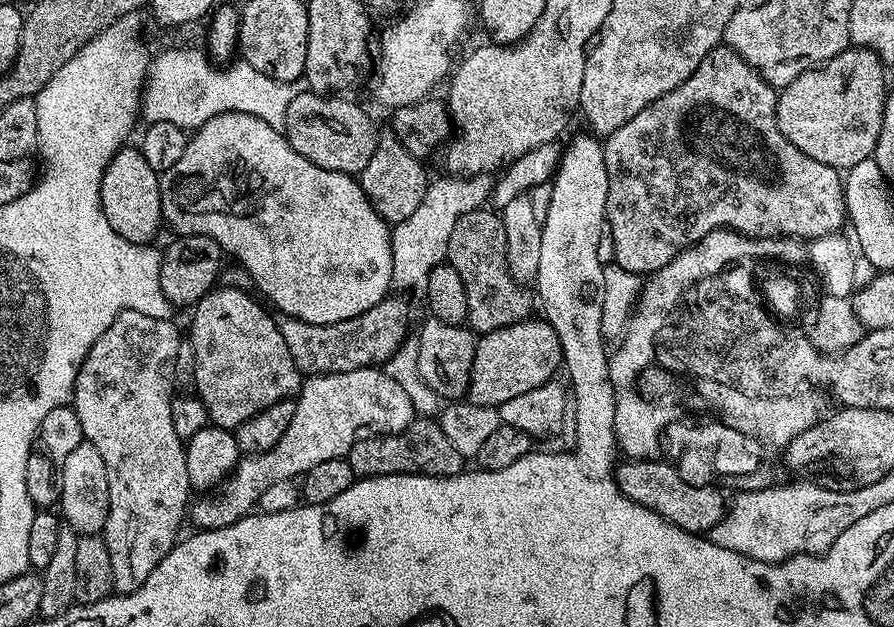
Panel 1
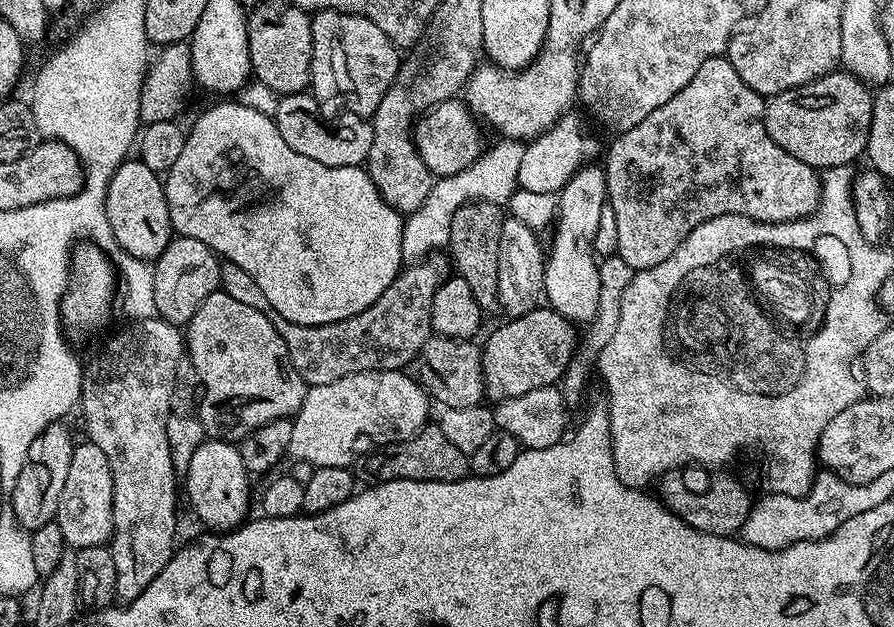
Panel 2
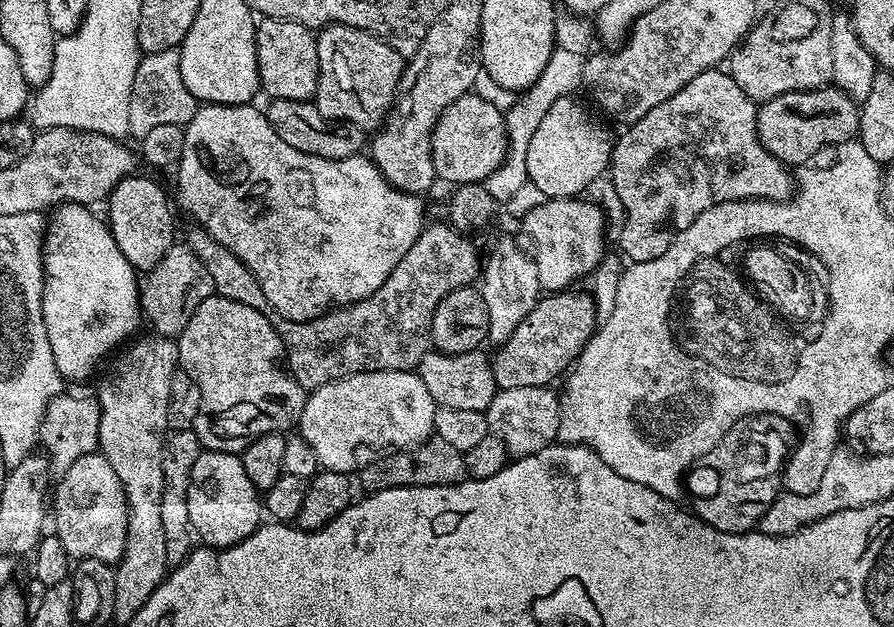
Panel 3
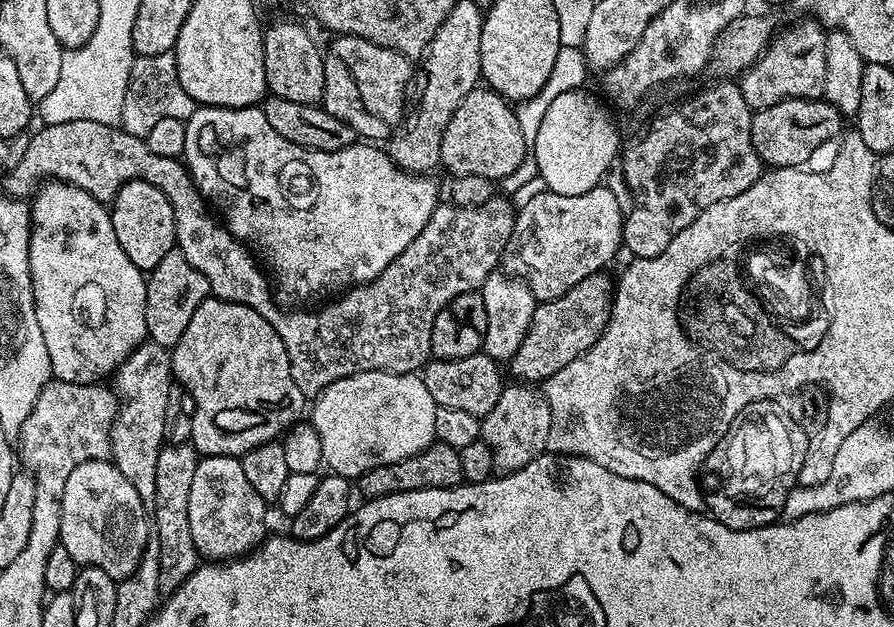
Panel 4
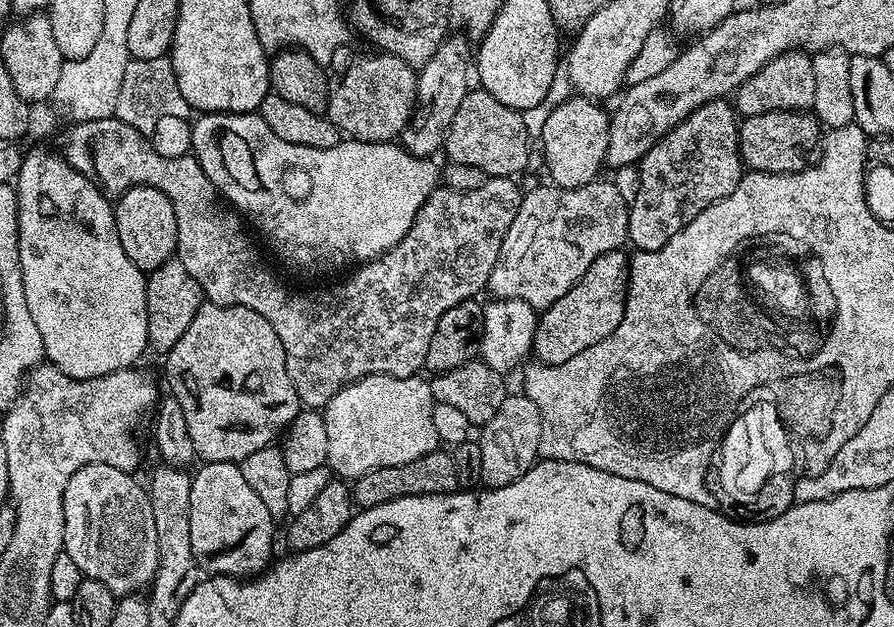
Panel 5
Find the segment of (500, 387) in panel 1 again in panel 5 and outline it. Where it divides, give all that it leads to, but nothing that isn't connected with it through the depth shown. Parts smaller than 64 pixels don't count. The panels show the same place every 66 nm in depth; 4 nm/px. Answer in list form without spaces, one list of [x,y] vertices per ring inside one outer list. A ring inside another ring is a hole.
[[[624,250],[607,252],[594,258],[583,278],[573,288],[566,290],[566,294],[562,294],[554,306],[539,313],[531,351],[539,363],[570,362],[574,354],[582,354],[582,350],[590,350],[590,346],[614,334],[618,322],[622,322],[624,302],[628,299],[629,263],[629,253],[624,253]]]

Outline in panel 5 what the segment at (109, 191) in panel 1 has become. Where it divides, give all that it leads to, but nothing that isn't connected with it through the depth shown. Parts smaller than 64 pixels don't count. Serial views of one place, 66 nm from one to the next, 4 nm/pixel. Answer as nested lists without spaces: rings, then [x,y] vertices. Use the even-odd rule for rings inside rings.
[[[130,188],[115,201],[116,229],[122,250],[141,272],[150,274],[167,260],[173,259],[176,250],[176,219],[174,206],[157,188]]]

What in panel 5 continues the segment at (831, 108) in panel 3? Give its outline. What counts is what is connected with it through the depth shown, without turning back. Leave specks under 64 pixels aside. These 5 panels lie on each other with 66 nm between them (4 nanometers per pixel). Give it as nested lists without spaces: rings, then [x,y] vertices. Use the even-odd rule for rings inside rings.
[[[811,111],[767,112],[743,117],[739,121],[738,146],[745,169],[786,175],[807,167],[822,135],[822,125]]]

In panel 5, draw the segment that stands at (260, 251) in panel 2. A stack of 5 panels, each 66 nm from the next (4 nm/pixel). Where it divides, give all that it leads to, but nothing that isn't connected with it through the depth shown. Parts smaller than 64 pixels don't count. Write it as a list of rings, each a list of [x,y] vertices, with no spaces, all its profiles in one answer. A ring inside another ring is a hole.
[[[209,112],[197,115],[192,125],[191,155],[196,157],[196,161],[200,163],[206,174],[206,178],[210,178],[210,182],[216,187],[216,191],[220,193],[221,197],[249,225],[252,223],[264,235],[265,242],[286,263],[293,264],[296,268],[340,268],[343,264],[356,266],[367,264],[369,260],[376,260],[383,252],[389,252],[407,234],[418,210],[426,202],[426,198],[430,198],[430,194],[436,191],[442,180],[442,168],[439,163],[435,164],[437,162],[435,159],[410,154],[399,143],[375,144],[365,140],[344,138],[339,144],[329,148],[298,146],[278,138],[274,134],[274,130],[270,130],[270,126],[266,126],[266,122],[256,112]]]

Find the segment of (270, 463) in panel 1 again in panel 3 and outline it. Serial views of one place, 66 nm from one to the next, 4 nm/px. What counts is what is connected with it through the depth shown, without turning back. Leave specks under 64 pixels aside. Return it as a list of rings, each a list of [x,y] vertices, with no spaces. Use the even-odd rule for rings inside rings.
[[[419,371],[359,372],[307,393],[298,435],[311,446],[321,469],[356,474],[374,454],[410,448],[427,440],[433,435],[437,407]]]

